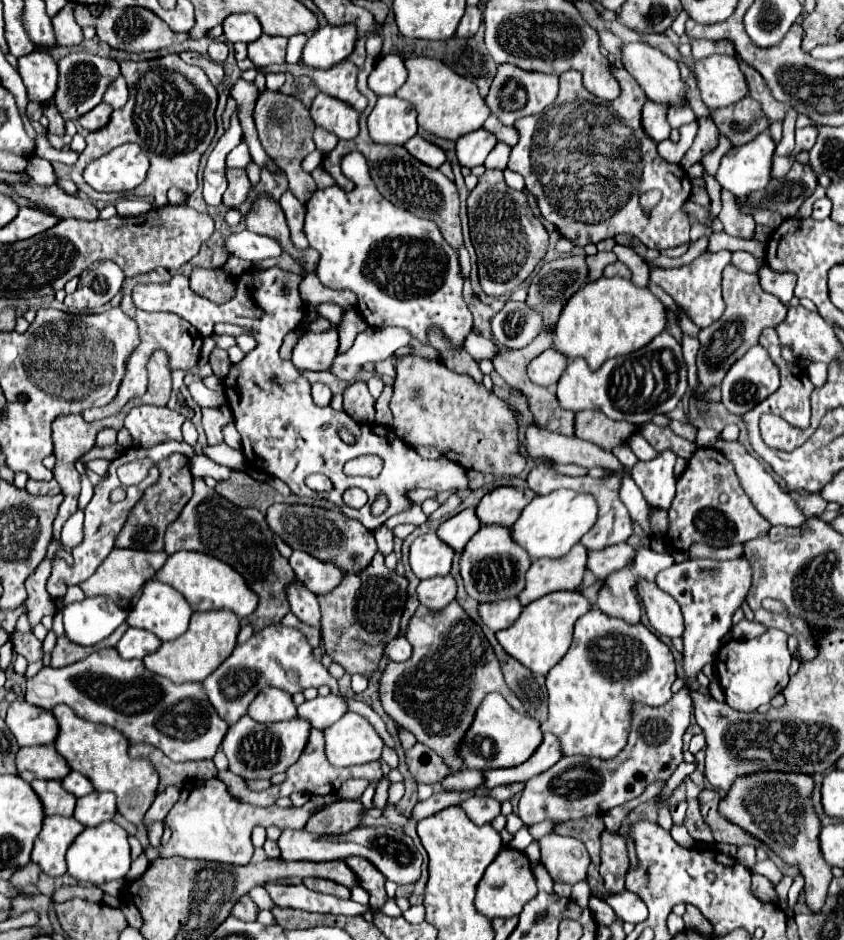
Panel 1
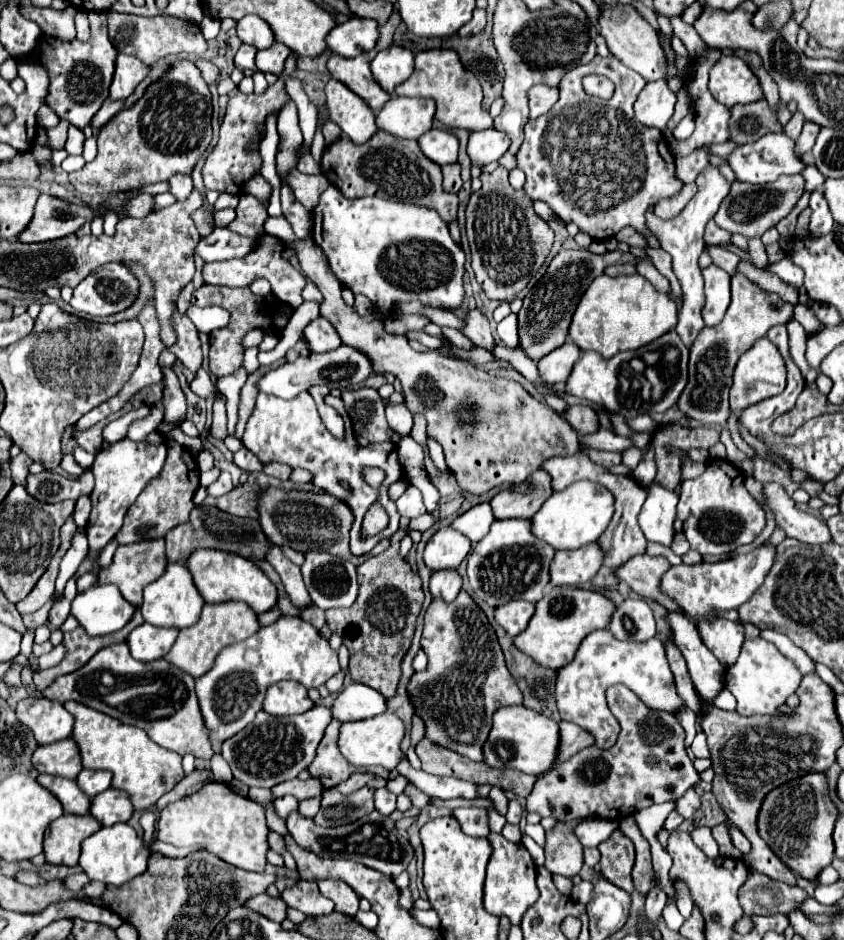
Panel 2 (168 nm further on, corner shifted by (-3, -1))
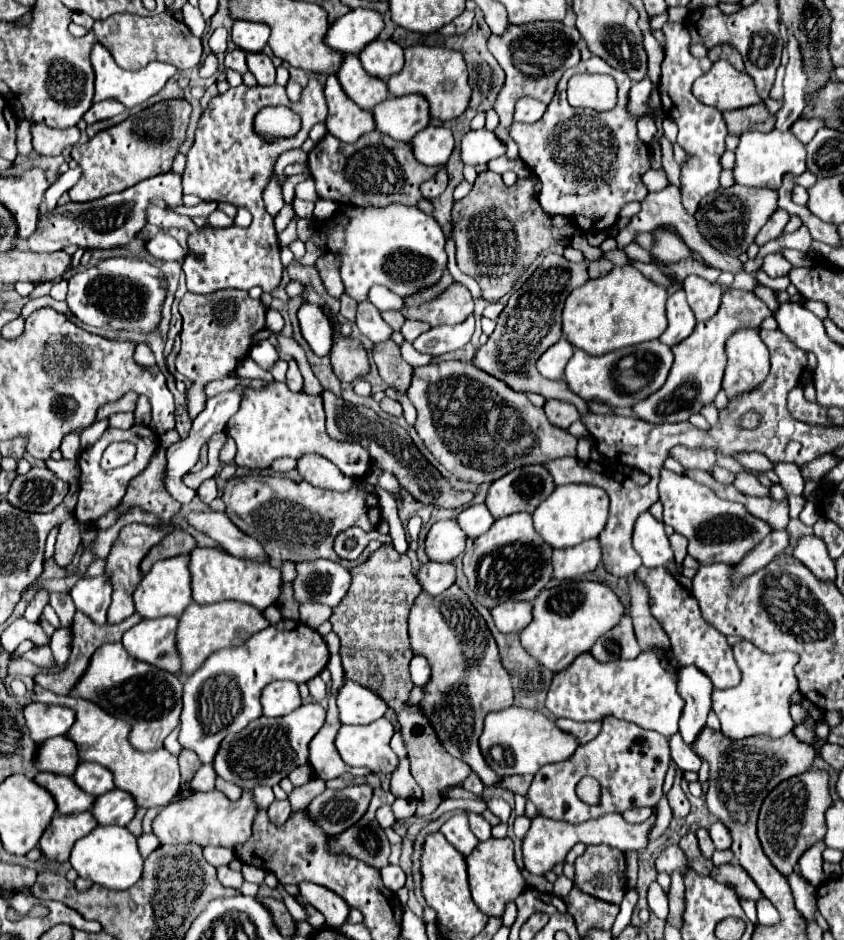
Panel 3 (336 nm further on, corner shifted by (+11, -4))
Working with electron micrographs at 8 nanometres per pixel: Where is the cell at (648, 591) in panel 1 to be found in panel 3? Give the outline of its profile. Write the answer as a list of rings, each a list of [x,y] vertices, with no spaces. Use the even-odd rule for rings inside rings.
[[[680,666],[676,674],[676,686],[678,686],[678,694],[684,700],[680,734],[688,744],[692,744],[698,732],[704,728],[706,716],[712,708],[710,706],[712,684],[702,670],[694,666]]]

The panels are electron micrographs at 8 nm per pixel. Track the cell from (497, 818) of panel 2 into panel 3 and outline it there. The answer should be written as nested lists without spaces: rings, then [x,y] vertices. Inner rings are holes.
[[[466,812],[466,814],[468,814],[470,830],[474,832],[474,836],[476,836],[480,842],[488,840],[488,838],[490,838],[490,830],[492,830],[492,826],[490,826],[480,814],[476,814],[476,812]]]

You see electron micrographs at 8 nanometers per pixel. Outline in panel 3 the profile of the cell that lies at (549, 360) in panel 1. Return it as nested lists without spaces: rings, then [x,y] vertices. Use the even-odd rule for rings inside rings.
[[[560,338],[554,346],[550,346],[540,358],[538,358],[538,372],[548,380],[558,380],[564,374],[564,366],[568,364],[574,348],[568,344],[566,338]]]

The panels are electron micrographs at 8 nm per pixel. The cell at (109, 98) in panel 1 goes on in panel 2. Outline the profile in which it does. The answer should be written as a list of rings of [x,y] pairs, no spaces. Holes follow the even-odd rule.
[[[118,53],[116,55],[116,71],[110,85],[110,99],[126,99],[130,97],[140,81],[150,73],[150,67],[136,57]]]

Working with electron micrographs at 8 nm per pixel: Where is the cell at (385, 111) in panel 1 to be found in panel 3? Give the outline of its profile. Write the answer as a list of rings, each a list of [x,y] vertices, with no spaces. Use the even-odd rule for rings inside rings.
[[[418,94],[402,98],[386,98],[374,108],[376,130],[402,142],[410,142],[420,130],[428,126],[428,102]]]

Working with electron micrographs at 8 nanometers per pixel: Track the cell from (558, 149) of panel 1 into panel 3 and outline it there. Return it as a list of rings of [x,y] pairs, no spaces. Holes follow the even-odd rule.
[[[592,56],[576,68],[564,72],[556,94],[544,116],[534,124],[514,122],[510,136],[518,144],[518,156],[542,180],[538,202],[548,216],[566,216],[582,222],[584,232],[606,232],[620,218],[624,204],[648,196],[642,174],[650,170],[650,148],[638,140],[636,120],[626,112],[626,98],[632,80],[626,72],[608,66],[602,58]],[[580,72],[604,72],[618,84],[618,104],[610,112],[594,112],[588,108],[572,108],[566,100],[566,82]]]

